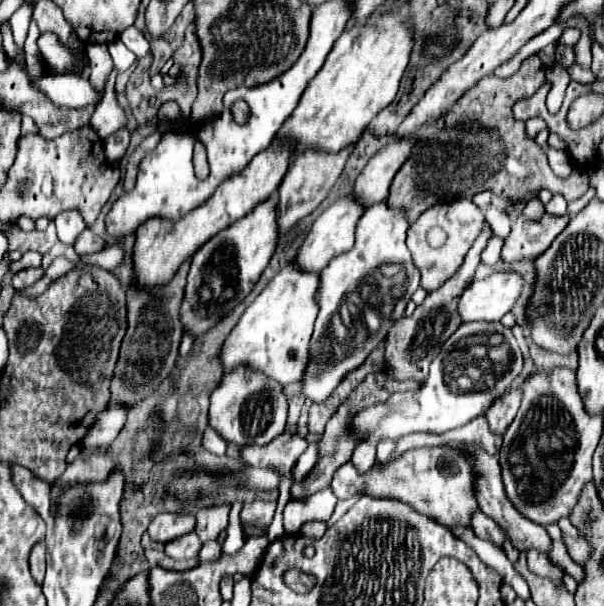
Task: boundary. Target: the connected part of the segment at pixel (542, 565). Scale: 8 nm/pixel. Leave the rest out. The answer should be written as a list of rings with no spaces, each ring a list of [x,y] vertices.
[[[529,550],[527,552],[527,566],[537,576],[545,576],[545,578],[553,578],[553,580],[561,582],[563,570],[557,568],[557,566],[553,566],[549,562],[549,558],[543,552],[539,552],[539,550]]]

